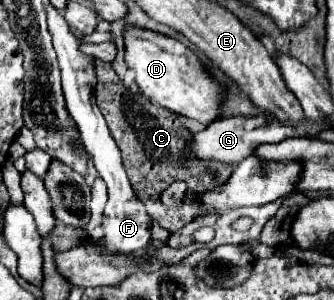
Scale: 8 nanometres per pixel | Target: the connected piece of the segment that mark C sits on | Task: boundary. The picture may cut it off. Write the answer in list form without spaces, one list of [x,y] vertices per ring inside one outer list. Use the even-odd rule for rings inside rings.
[[[96,61],[96,67],[98,67],[96,101],[98,101],[98,107],[100,107],[104,119],[110,127],[114,141],[118,143],[118,149],[122,151],[122,163],[124,163],[124,169],[126,169],[128,179],[132,183],[132,189],[142,199],[144,205],[156,203],[158,209],[154,211],[152,219],[156,219],[164,229],[174,233],[184,223],[188,223],[192,217],[202,215],[206,211],[194,203],[194,205],[190,205],[186,217],[158,217],[162,213],[160,191],[164,191],[172,181],[180,179],[180,181],[188,181],[188,191],[192,193],[192,197],[196,197],[204,191],[210,191],[210,189],[222,185],[232,175],[234,167],[226,165],[226,163],[216,163],[216,161],[212,161],[212,163],[190,161],[186,165],[180,165],[178,155],[188,145],[188,139],[190,139],[188,129],[184,125],[180,125],[180,121],[168,109],[150,103],[142,95],[138,95],[138,97],[130,95],[108,63]]]

